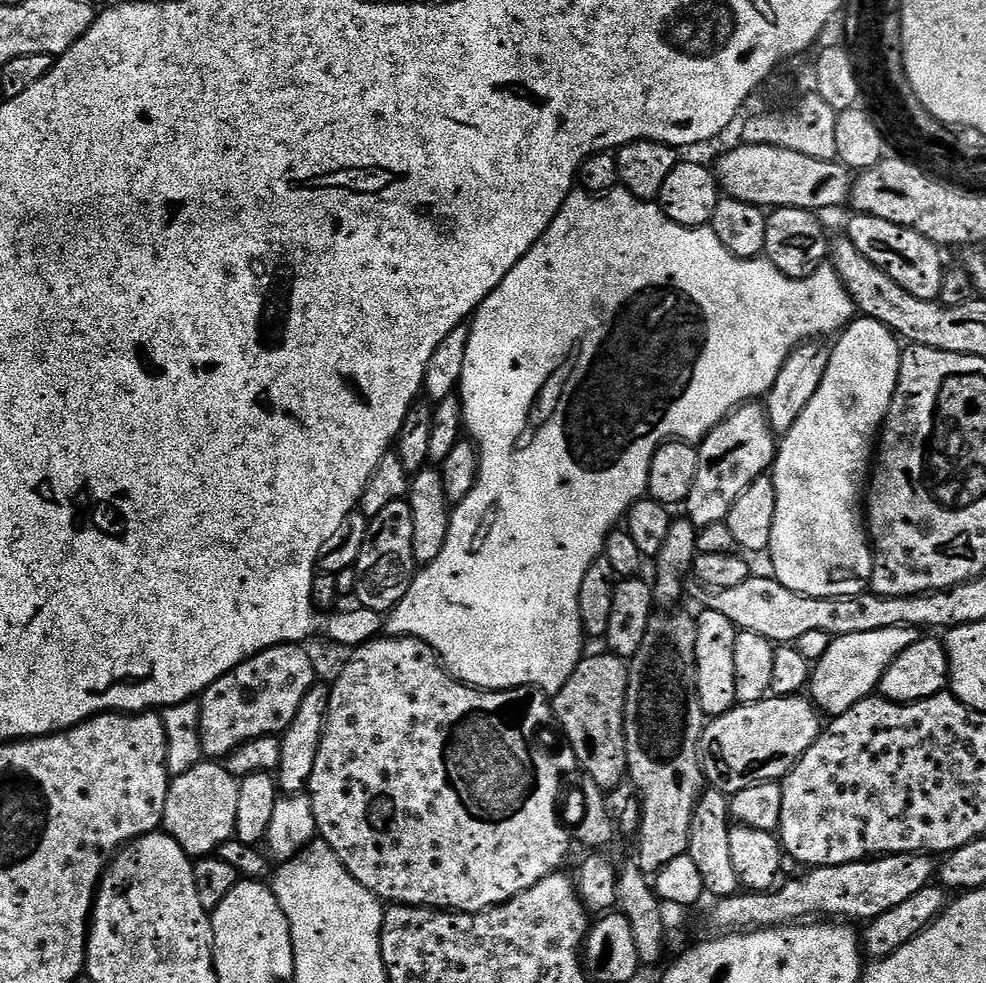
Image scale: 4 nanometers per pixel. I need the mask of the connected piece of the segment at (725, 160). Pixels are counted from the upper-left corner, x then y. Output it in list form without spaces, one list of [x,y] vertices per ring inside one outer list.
[[[740,144],[720,156],[714,165],[716,183],[725,197],[750,202],[765,210],[801,208],[819,213],[820,208],[847,205],[852,190],[849,169],[839,162],[820,161],[772,145]]]

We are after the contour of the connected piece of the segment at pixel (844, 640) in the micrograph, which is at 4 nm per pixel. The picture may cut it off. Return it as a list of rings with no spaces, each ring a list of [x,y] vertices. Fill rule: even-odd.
[[[914,628],[869,630],[866,634],[846,634],[835,637],[826,654],[822,654],[822,658],[815,661],[811,669],[812,703],[828,718],[846,714],[846,710],[850,710],[858,702],[869,699],[879,689],[880,680],[894,662],[894,658],[902,654],[902,650],[914,646],[917,639],[918,632]]]

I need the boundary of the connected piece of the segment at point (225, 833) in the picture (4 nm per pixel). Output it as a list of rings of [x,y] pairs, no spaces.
[[[202,762],[186,774],[171,777],[166,794],[163,831],[182,846],[184,853],[193,858],[208,858],[219,853],[220,847],[236,835],[238,818],[238,790],[240,780],[231,776],[220,762]]]

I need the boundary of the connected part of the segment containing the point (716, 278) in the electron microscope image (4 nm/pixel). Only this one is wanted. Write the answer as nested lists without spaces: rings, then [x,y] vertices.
[[[617,186],[611,192],[600,195],[589,194],[583,190],[569,192],[562,210],[558,210],[558,214],[554,218],[554,222],[550,222],[546,234],[542,234],[542,238],[538,238],[538,242],[534,242],[534,246],[520,259],[518,266],[514,266],[514,270],[510,270],[510,274],[506,274],[506,278],[502,278],[500,285],[480,303],[480,307],[471,317],[468,341],[466,342],[466,362],[462,365],[462,378],[460,379],[458,395],[462,402],[462,414],[464,415],[467,435],[476,445],[477,452],[480,453],[478,482],[474,486],[474,490],[470,490],[468,497],[461,504],[452,508],[452,521],[450,522],[450,530],[446,534],[446,546],[442,546],[442,554],[438,554],[438,558],[434,558],[434,562],[423,565],[417,571],[415,578],[412,579],[410,590],[406,590],[406,598],[402,598],[402,602],[398,602],[398,606],[393,608],[387,617],[387,635],[413,636],[415,640],[426,642],[435,650],[444,667],[457,680],[463,680],[464,683],[471,684],[473,688],[483,688],[489,692],[500,692],[503,688],[540,688],[543,692],[549,694],[560,692],[562,686],[566,686],[570,674],[574,674],[574,670],[580,665],[582,653],[585,651],[583,648],[586,637],[578,614],[578,589],[582,586],[582,578],[586,578],[586,570],[590,570],[590,566],[603,553],[606,538],[619,525],[616,523],[619,520],[621,523],[627,517],[628,511],[638,501],[645,499],[648,491],[648,479],[650,478],[650,462],[657,450],[660,449],[660,445],[667,444],[670,440],[685,442],[703,440],[705,434],[714,430],[714,426],[722,423],[735,408],[740,407],[741,404],[755,401],[757,398],[767,397],[778,378],[778,370],[782,370],[786,358],[790,358],[790,354],[799,344],[803,344],[805,340],[828,338],[824,336],[833,335],[832,337],[835,337],[852,323],[856,315],[856,305],[852,303],[852,299],[844,289],[844,283],[840,281],[835,268],[831,266],[821,266],[818,271],[806,278],[791,280],[786,274],[779,272],[766,258],[743,260],[737,256],[732,256],[722,246],[722,242],[718,242],[718,234],[714,234],[711,226],[703,228],[682,226],[678,222],[666,218],[666,214],[660,209],[659,203],[639,200],[634,194],[630,194],[622,187]]]

